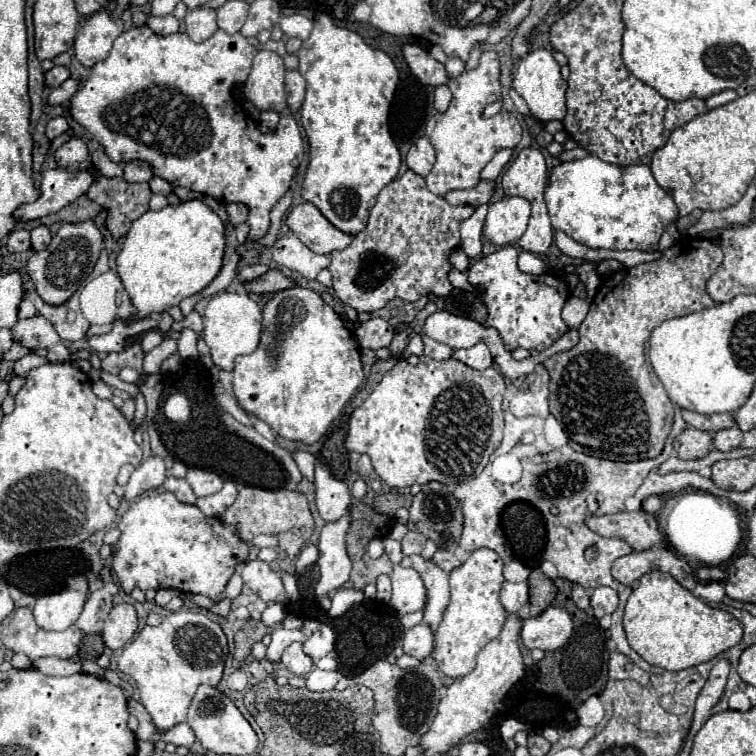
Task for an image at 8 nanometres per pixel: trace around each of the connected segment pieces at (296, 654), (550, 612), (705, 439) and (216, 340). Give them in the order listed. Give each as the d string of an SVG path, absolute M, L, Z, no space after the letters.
M292 643L282 653L282 665L290 669L294 675L308 675L314 667L312 659L302 651L302 643Z
M548 607L542 615L524 621L520 637L528 649L556 651L568 643L572 629L572 617L564 607Z
M686 427L682 435L674 439L674 449L680 459L702 459L712 449L714 435L706 431L698 431L694 427Z
M218 293L210 299L204 311L204 341L210 347L210 355L216 367L224 371L234 369L238 355L254 353L260 343L262 331L262 309L246 293Z

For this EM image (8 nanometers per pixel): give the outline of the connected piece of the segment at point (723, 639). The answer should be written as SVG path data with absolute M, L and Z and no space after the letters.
M650 571L638 581L626 603L624 631L630 647L644 661L666 671L682 671L706 663L742 639L742 625L734 615L702 603L662 571Z

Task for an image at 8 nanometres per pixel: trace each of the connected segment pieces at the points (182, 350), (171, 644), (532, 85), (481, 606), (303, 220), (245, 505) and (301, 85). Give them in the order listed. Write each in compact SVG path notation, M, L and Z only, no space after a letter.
M182 329L180 339L178 339L178 353L184 361L192 361L198 359L198 349L196 349L196 341L198 335L192 329Z
M180 609L168 613L160 625L146 625L122 649L118 667L138 685L140 703L150 713L158 731L168 731L186 721L188 705L200 685L218 685L228 657L228 643L222 627L204 611Z
M534 49L528 55L522 57L516 75L514 75L514 83L512 89L516 93L520 93L520 97L528 103L530 107L530 115L542 123L546 121L562 121L566 115L566 81L560 75L560 65L556 63L556 59L552 57L550 51L546 49Z
M490 549L470 553L468 559L450 573L450 603L436 629L436 647L432 653L438 669L446 677L456 679L468 675L476 667L480 649L500 633L508 615L498 597L502 581L502 559Z
M312 203L292 207L286 215L286 225L314 253L328 255L334 249L348 247L352 241L350 235L332 227L332 223Z
M242 487L238 491L234 505L228 507L222 519L228 523L236 523L240 527L240 537L244 541L254 539L260 533L276 535L280 539L280 549L284 549L288 557L296 557L314 533L314 521L312 521L306 497L298 491L288 491L288 489L266 491L260 487Z
M286 71L286 95L288 95L288 105L296 113L304 101L306 93L306 81L298 71Z

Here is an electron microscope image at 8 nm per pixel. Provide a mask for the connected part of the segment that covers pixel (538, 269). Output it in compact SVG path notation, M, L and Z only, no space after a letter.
M522 251L520 253L518 267L520 267L522 273L530 273L530 275L540 275L540 273L546 271L546 263L538 255L534 255L530 251Z

